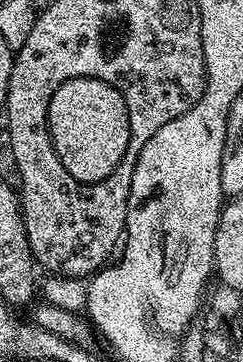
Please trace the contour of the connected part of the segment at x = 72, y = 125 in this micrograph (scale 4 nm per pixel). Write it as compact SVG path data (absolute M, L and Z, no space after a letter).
M73 77L56 87L48 103L46 128L50 131L50 142L60 163L64 163L64 171L81 185L99 185L104 179L108 179L108 175L116 171L120 159L124 159L124 151L128 151L130 124L124 95L120 95L116 87L95 77Z

